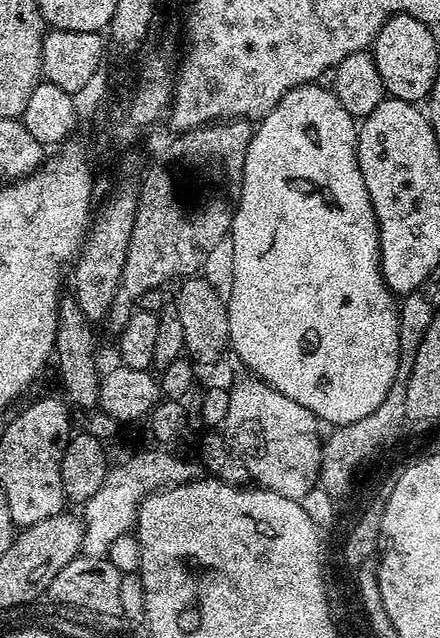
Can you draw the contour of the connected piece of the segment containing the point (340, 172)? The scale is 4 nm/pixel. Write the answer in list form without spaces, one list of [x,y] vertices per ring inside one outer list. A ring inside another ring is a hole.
[[[313,83],[294,87],[260,122],[255,126],[248,150],[245,153],[244,176],[234,205],[231,232],[234,235],[234,295],[232,308],[228,310],[230,319],[231,352],[240,356],[245,370],[251,371],[271,389],[277,389],[282,395],[294,399],[294,403],[302,403],[314,415],[327,421],[329,426],[344,425],[350,427],[358,423],[358,419],[366,419],[382,399],[386,399],[386,391],[390,391],[390,383],[401,372],[400,340],[398,325],[400,311],[397,298],[384,282],[384,272],[380,269],[380,226],[376,224],[376,216],[370,203],[370,195],[366,191],[366,183],[362,179],[360,164],[356,158],[356,139],[358,136],[357,118],[351,117],[338,103],[335,92],[323,84]]]

